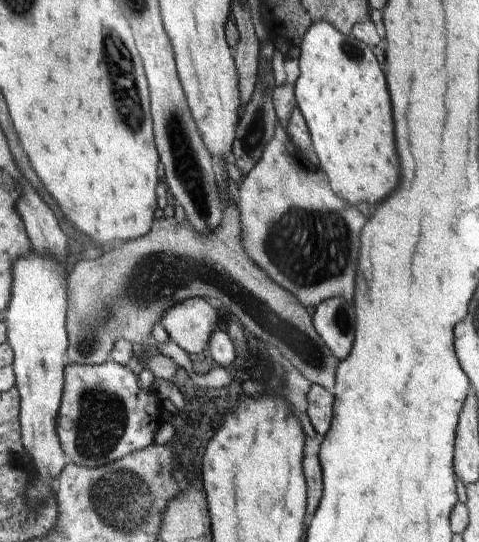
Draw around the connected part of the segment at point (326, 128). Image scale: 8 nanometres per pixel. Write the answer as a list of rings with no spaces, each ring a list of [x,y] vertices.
[[[317,21],[309,25],[299,43],[299,77],[293,83],[297,109],[301,111],[309,135],[311,135],[311,153],[319,159],[319,169],[325,171],[331,191],[349,205],[359,203],[377,203],[393,187],[397,187],[399,163],[393,147],[393,123],[389,95],[385,89],[385,73],[371,53],[371,47],[355,39],[351,33],[343,35],[333,25]]]

